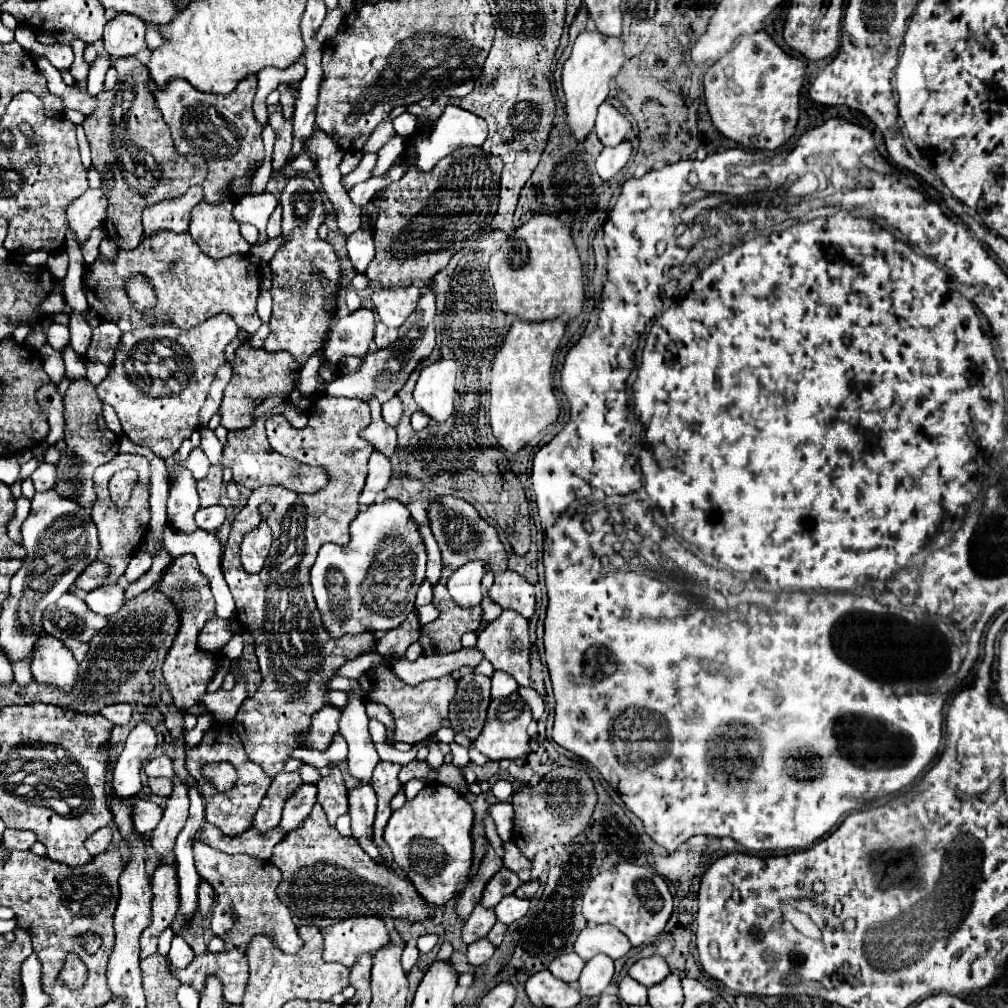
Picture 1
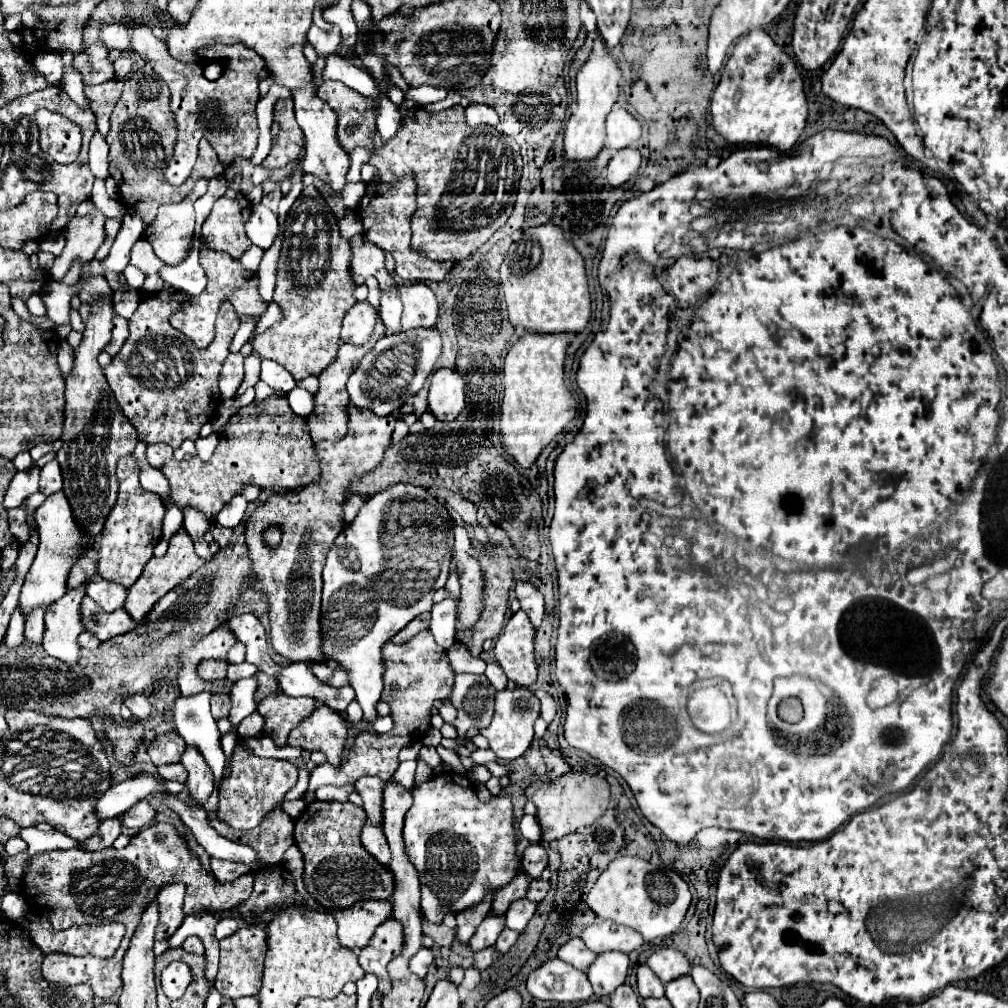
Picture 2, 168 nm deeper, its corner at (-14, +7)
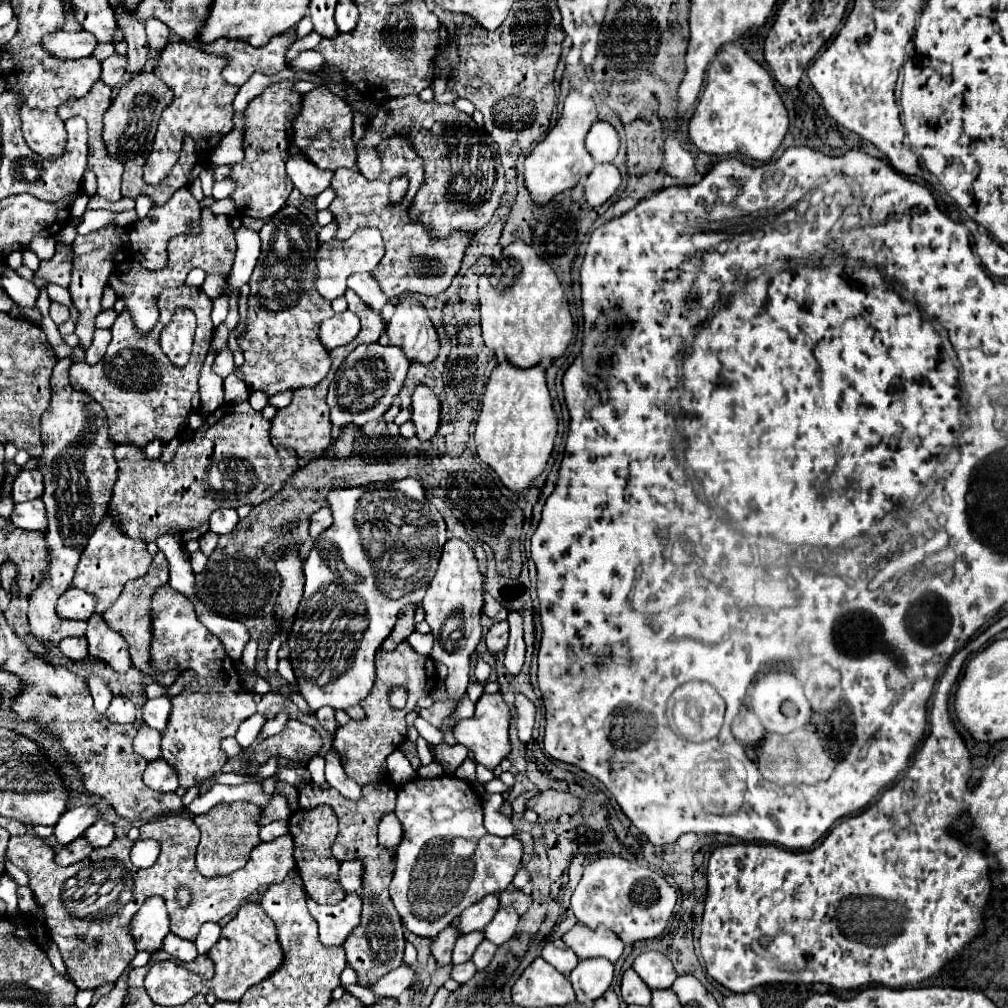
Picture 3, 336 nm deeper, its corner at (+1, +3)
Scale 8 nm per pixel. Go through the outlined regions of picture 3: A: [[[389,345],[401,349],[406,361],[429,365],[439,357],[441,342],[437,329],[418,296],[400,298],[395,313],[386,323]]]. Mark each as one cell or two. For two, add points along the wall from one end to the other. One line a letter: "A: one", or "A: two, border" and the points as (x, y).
A: one

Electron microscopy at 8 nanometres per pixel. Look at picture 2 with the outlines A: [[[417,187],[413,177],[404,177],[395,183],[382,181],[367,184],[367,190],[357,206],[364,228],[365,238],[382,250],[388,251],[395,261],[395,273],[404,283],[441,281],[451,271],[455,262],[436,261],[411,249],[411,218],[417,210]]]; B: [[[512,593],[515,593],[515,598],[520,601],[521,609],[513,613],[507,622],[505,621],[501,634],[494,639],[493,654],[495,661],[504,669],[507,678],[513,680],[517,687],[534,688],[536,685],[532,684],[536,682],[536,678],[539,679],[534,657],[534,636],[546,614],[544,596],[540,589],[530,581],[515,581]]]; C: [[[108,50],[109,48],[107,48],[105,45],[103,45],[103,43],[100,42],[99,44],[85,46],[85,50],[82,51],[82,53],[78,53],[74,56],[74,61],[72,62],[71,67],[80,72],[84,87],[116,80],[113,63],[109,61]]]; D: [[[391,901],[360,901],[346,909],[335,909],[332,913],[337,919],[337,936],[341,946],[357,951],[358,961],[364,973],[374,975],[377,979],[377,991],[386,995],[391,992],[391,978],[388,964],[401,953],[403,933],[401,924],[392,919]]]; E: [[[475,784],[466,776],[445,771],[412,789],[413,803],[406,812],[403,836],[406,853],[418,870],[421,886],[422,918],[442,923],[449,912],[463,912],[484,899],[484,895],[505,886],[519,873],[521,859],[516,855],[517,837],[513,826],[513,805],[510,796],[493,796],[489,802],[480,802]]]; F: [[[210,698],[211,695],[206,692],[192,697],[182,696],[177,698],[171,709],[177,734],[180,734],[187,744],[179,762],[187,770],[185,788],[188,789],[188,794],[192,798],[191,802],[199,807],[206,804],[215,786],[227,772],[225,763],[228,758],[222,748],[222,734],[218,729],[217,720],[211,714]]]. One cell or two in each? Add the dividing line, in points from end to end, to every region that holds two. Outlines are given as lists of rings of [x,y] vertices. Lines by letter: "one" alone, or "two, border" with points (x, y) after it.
A: one
B: two, border (521, 608), (528, 619), (536, 629)
C: one
D: two, border (391, 919), (389, 918), (381, 924), (371, 935), (370, 940), (358, 952)
E: one
F: two, border (187, 746), (192, 746), (200, 754), (212, 775), (212, 780), (216, 784)

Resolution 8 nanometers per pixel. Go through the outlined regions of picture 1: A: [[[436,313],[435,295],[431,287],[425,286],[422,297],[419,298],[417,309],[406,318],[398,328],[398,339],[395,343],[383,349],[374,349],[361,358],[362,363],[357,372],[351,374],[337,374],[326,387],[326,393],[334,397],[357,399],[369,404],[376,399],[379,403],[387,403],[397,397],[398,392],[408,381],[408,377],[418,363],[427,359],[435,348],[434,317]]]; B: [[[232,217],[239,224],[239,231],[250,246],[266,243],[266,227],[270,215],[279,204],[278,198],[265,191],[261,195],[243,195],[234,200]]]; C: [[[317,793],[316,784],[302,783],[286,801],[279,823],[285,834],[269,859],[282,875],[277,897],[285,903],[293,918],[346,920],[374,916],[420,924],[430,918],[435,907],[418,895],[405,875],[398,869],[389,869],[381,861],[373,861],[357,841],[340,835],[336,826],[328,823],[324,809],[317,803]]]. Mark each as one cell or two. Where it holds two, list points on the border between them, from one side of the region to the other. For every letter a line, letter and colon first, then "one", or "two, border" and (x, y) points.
A: one
B: two, border (239, 225), (242, 222), (247, 222), (259, 231), (257, 233), (257, 244)
C: two, border (316, 801), (305, 819), (292, 831), (285, 833)

